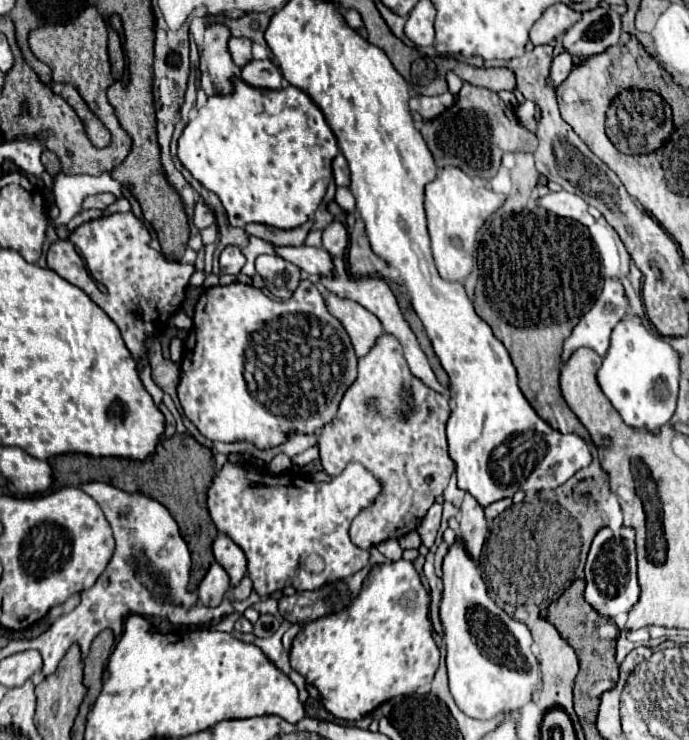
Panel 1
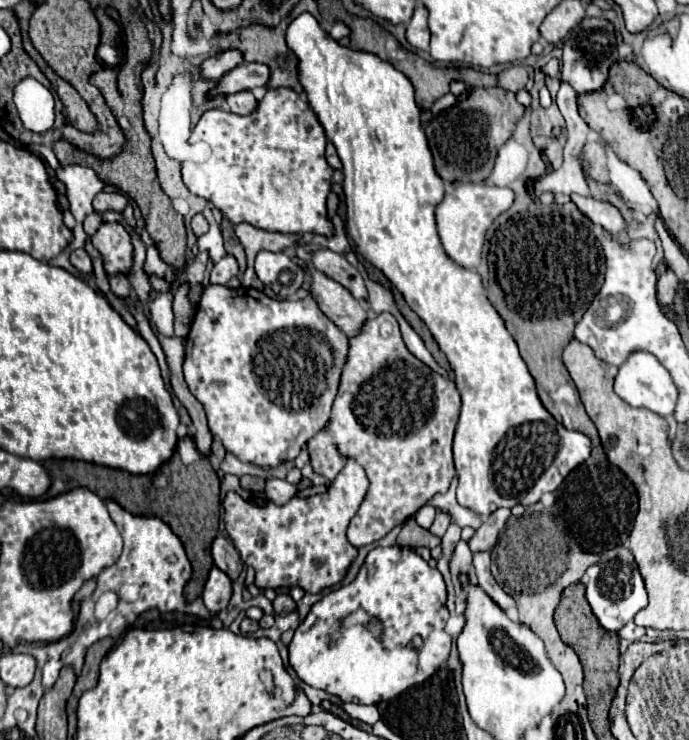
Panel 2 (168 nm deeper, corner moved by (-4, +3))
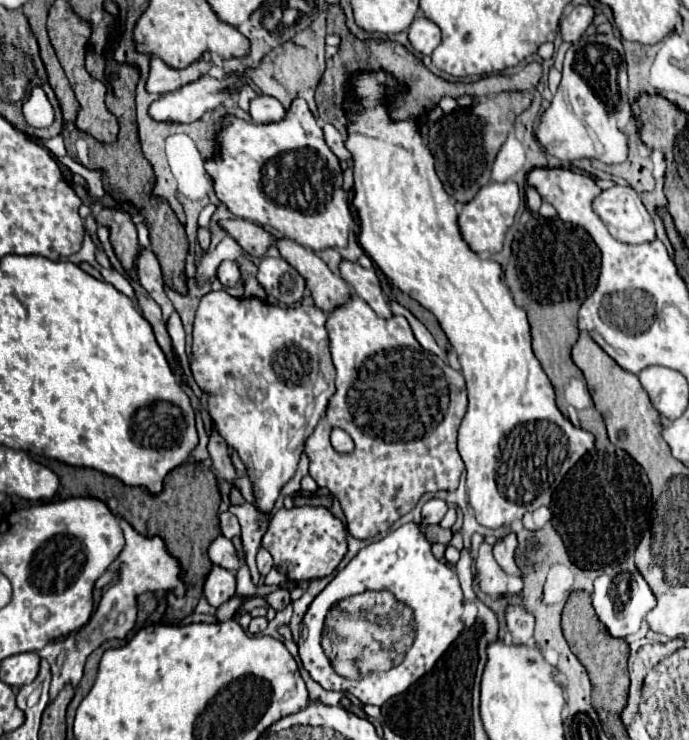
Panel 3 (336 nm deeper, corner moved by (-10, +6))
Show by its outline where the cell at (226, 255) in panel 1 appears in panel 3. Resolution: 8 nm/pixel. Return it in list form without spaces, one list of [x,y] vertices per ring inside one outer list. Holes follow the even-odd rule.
[[[222,261],[216,269],[216,277],[224,287],[234,287],[240,281],[240,271],[236,261]]]

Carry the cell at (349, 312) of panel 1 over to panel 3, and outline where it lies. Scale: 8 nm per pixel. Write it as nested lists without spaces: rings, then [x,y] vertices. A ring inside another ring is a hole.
[[[286,237],[276,239],[274,247],[280,251],[282,259],[286,259],[304,277],[318,309],[330,311],[350,297],[350,287],[344,283],[344,279],[334,275],[314,251]]]

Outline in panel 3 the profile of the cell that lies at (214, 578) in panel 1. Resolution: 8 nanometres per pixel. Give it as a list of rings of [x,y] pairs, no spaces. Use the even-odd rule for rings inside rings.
[[[212,567],[204,583],[204,597],[212,607],[220,607],[236,593],[236,579],[224,567]]]

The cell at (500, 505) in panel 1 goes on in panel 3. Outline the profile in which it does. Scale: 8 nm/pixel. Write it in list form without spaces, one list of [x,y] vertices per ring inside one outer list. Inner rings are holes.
[[[508,533],[504,539],[500,539],[498,545],[494,545],[494,557],[498,561],[498,565],[512,577],[522,577],[522,571],[520,567],[516,565],[516,559],[514,559],[514,553],[516,553],[516,547],[518,547],[518,541],[516,541],[516,533]]]

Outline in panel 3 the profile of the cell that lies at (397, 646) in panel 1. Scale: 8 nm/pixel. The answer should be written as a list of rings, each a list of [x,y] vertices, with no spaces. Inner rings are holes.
[[[406,523],[398,527],[396,531],[388,533],[386,537],[362,547],[356,557],[336,573],[336,577],[326,585],[326,589],[312,601],[308,613],[302,619],[300,625],[300,659],[304,669],[310,673],[314,681],[318,681],[324,689],[330,691],[344,691],[358,697],[362,703],[370,705],[384,705],[390,697],[406,691],[414,681],[418,681],[418,675],[428,673],[434,663],[440,659],[440,655],[450,647],[450,643],[460,635],[464,623],[462,623],[462,611],[464,611],[464,595],[458,583],[458,575],[452,567],[446,563],[440,563],[432,551],[426,535],[420,531],[418,523]],[[366,589],[382,591],[388,589],[396,595],[398,601],[404,601],[414,609],[416,619],[416,639],[414,645],[408,649],[404,661],[388,671],[376,671],[374,675],[368,675],[366,679],[342,679],[340,675],[334,675],[334,667],[326,663],[326,655],[322,655],[322,631],[324,631],[324,619],[326,613],[334,603],[340,599],[358,595]]]

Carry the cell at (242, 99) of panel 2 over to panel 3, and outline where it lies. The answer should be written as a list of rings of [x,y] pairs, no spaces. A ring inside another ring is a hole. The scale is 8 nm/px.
[[[260,95],[250,103],[250,115],[254,119],[254,123],[258,125],[268,125],[268,123],[278,123],[284,119],[286,109],[282,107],[282,103],[274,97],[266,97]]]

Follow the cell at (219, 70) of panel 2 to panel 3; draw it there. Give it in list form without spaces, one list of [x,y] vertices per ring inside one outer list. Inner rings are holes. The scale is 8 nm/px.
[[[152,57],[150,59],[150,73],[146,79],[146,91],[166,95],[170,91],[176,91],[178,87],[184,87],[186,83],[202,77],[208,71],[208,65],[204,61],[194,63],[194,67],[186,67],[186,71],[170,71],[162,59]]]

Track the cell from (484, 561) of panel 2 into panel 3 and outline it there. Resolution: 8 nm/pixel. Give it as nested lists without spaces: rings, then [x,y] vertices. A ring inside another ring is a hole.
[[[522,605],[508,607],[506,623],[516,645],[534,645],[534,617]]]

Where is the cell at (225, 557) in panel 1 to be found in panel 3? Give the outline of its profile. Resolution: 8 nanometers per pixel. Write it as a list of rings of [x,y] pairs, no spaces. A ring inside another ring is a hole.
[[[218,535],[218,537],[212,541],[212,545],[210,545],[210,549],[208,549],[208,557],[210,557],[210,561],[212,561],[214,565],[224,567],[224,569],[228,569],[228,571],[232,571],[232,573],[236,573],[238,567],[240,567],[238,551],[236,551],[236,547],[232,545],[232,541],[230,541],[228,537],[224,537],[224,535]]]

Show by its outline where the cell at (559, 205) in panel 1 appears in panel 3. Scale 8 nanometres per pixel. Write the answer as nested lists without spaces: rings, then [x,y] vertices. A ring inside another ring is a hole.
[[[616,185],[602,191],[594,199],[594,211],[606,223],[612,237],[622,243],[640,245],[656,239],[654,221],[632,187]]]

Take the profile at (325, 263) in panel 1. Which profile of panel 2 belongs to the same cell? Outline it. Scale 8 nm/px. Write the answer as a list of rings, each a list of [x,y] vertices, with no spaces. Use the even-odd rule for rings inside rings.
[[[320,248],[312,252],[312,264],[316,270],[324,272],[328,278],[342,284],[354,298],[358,300],[366,298],[366,288],[360,272],[352,264],[348,264],[348,260],[342,254],[336,254],[328,248]]]

